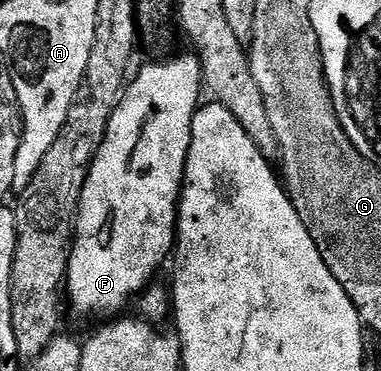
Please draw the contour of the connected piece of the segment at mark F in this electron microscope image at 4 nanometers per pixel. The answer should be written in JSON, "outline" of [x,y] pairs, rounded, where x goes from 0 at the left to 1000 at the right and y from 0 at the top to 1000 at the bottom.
{"outline":[[[509,143],[491,146],[483,156],[465,156],[454,167],[407,167],[375,191],[357,197],[341,213],[333,243],[323,253],[318,280],[297,302],[286,323],[281,364],[265,402],[241,437],[241,458],[226,485],[226,507],[210,555],[207,593],[199,601],[197,658],[186,674],[184,722],[176,728],[176,790],[181,825],[207,846],[241,846],[265,863],[289,860],[325,844],[333,822],[352,817],[388,771],[409,757],[407,736],[428,717],[428,704],[451,693],[465,660],[465,590],[470,585],[470,528],[480,518],[480,466],[491,461],[491,426],[501,415],[501,348],[512,323],[512,299],[528,283],[522,240],[535,240],[533,167]]]}

